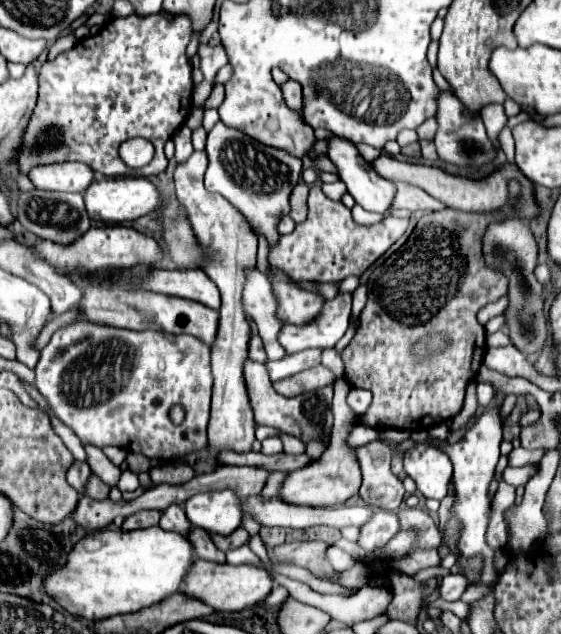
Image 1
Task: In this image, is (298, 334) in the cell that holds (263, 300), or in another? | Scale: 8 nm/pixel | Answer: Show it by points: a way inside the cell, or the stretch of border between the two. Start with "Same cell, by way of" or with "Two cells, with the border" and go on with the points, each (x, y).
Two cells, with the border (287, 324), (280, 333), (279, 342), (280, 345), (284, 346), (284, 349), (287, 350), (289, 354)

